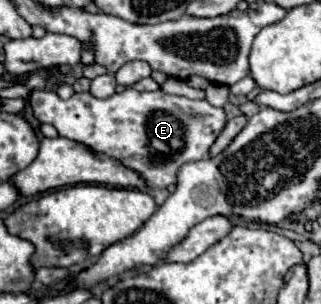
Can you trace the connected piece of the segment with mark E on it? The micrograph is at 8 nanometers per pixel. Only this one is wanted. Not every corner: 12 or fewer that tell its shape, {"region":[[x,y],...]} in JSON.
{"region":[[32,90],[36,120],[174,184],[226,124],[206,100]]}

